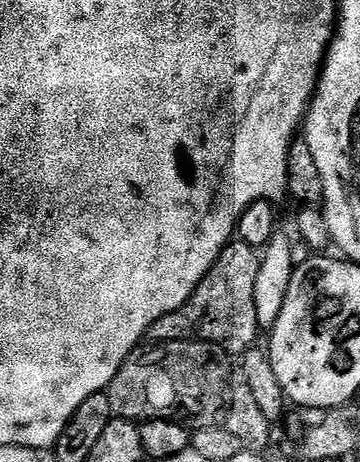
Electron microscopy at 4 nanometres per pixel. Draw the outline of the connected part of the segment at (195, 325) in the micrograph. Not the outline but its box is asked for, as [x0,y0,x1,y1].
[149,243,261,357]

